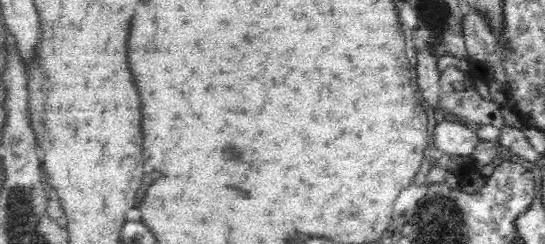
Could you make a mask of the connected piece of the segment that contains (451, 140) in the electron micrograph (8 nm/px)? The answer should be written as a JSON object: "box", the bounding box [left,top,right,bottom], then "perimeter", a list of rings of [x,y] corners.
{"box":[434,121,479,156],"perimeter":[[[456,121],[437,122],[434,146],[448,156],[470,156],[479,143],[477,131]]]}

